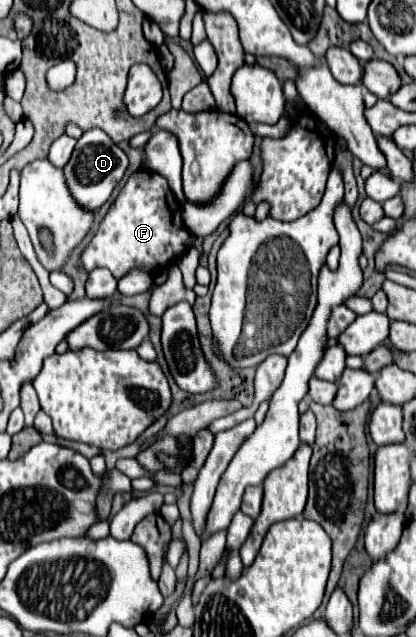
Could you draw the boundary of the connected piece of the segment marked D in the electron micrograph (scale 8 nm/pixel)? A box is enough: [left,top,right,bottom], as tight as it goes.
[63,128,129,210]

